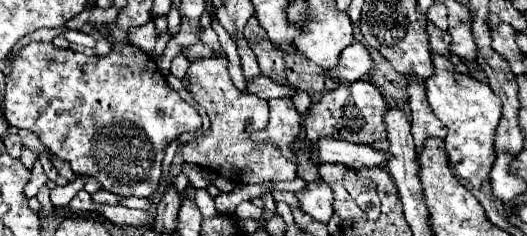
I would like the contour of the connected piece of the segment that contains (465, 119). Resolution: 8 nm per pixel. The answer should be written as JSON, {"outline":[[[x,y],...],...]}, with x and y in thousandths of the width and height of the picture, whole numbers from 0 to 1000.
{"outline":[[[820,225],[820,242],[827,309],[820,318],[820,343],[805,352],[808,411],[816,428],[816,453],[824,462],[824,487],[850,547],[843,606],[854,691],[865,716],[865,742],[888,758],[899,801],[911,801],[930,758],[930,716],[941,674],[937,589],[953,496],[953,428],[922,352],[911,352],[892,318],[869,309],[843,233]]]}

